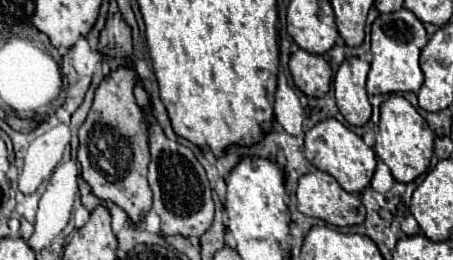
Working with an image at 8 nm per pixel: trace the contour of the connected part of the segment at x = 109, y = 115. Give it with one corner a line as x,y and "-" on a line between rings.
118,66
96,88
92,108
80,126
78,162
82,164
82,178
90,184
100,200
112,200
126,210
128,218
138,224
152,206
152,192
148,186
148,122
134,100
136,72
132,66

